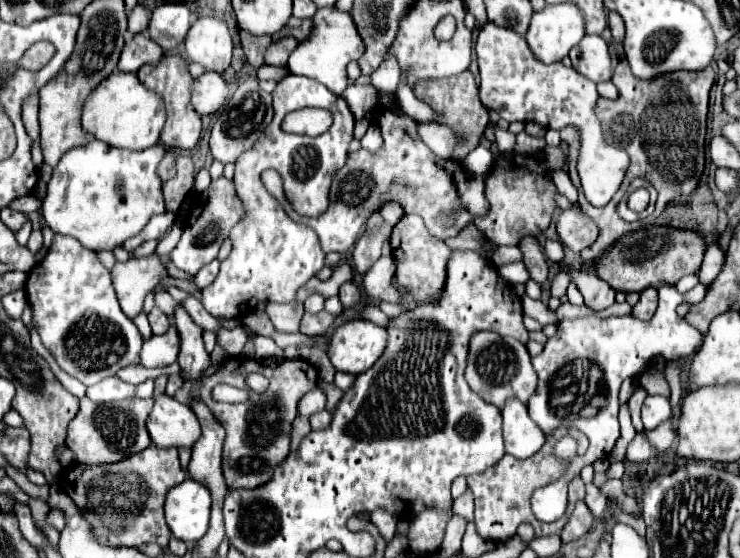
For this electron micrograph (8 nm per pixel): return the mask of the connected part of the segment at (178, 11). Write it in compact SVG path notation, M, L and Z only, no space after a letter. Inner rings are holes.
M164 2L162 6L154 8L148 24L148 34L164 52L168 52L184 42L190 22L192 22L192 14L186 4Z

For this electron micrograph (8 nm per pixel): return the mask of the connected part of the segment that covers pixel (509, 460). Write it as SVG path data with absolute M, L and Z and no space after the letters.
M558 428L552 436L546 438L546 444L542 446L542 450L538 450L534 456L526 458L526 460L516 460L512 458L510 454L506 454L498 464L494 464L490 470L484 470L482 474L474 474L470 476L470 488L474 492L474 498L476 498L476 526L478 526L478 534L484 538L484 540L492 540L492 542L506 542L510 540L518 526L522 522L530 522L536 530L536 536L552 536L552 534L560 534L560 530L564 528L564 524L568 522L572 510L574 510L574 504L578 500L584 500L584 482L576 476L576 480L572 480L568 487L568 504L566 514L556 520L556 522L540 522L534 518L532 514L532 508L530 508L530 498L532 498L532 492L536 488L542 488L546 484L552 484L556 482L560 476L562 476L562 464L560 460L556 458L554 454L554 446L556 442L562 438L562 436L572 436L578 440L578 454L584 454L588 442L586 442L586 436L578 430L570 430L570 428Z

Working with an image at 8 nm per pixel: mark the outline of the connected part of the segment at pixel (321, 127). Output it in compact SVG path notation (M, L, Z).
M302 108L296 112L290 112L284 122L282 130L288 133L300 134L300 136L318 136L330 128L332 114L322 108Z

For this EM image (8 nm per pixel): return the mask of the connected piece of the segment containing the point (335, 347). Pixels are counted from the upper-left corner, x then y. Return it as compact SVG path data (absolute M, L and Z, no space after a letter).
M366 320L340 324L328 342L328 358L340 372L360 374L368 370L386 348L386 330Z

